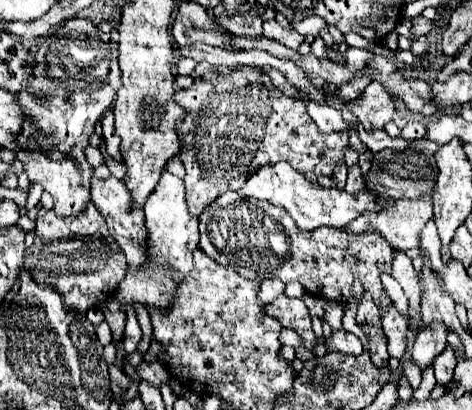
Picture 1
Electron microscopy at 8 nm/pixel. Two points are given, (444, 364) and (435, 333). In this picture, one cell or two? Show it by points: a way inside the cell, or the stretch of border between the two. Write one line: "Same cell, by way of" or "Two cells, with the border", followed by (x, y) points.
Two cells, with the border (431, 367), (434, 360), (436, 359), (436, 356), (443, 354), (443, 351), (448, 347)

